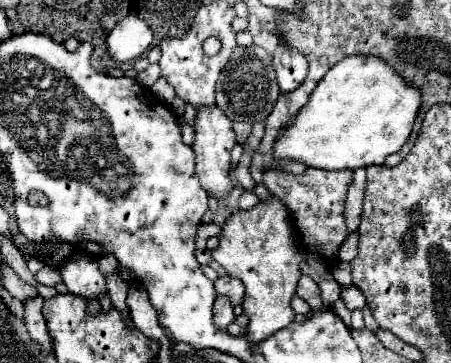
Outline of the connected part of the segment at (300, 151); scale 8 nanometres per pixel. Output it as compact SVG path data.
M344 57L336 63L324 79L316 85L308 103L300 107L294 121L280 129L274 143L276 159L300 161L308 167L324 169L324 171L342 171L342 169L360 169L368 165L382 165L384 159L402 149L406 143L416 111L420 107L420 91L406 85L396 73L392 73L390 65L378 57Z

